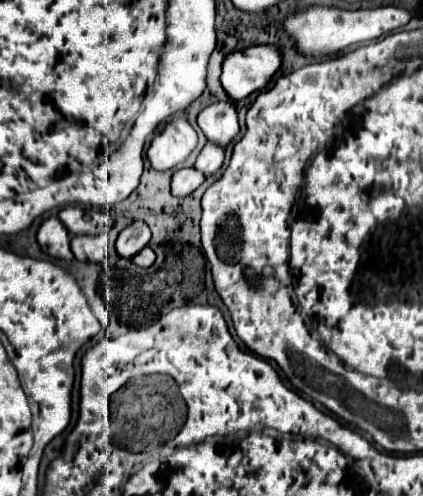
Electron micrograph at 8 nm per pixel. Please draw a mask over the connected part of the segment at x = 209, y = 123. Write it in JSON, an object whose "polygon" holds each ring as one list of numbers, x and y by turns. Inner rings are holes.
{"polygon":[[233,101,213,103,207,109,203,109,197,117,199,127,203,129,205,137,213,143,227,145,237,133,239,133,239,119,237,119,237,107]]}

